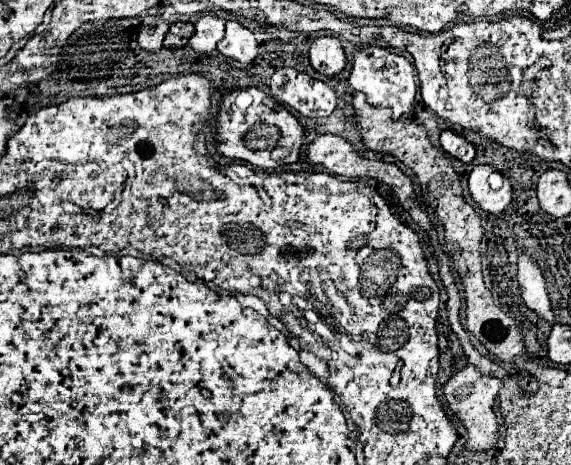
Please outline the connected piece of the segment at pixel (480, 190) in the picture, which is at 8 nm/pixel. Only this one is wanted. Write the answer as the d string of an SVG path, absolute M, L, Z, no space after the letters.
M489 164L473 166L469 174L469 192L485 212L501 214L511 202L511 182L493 170L495 168Z

